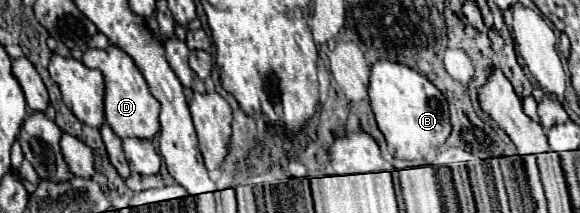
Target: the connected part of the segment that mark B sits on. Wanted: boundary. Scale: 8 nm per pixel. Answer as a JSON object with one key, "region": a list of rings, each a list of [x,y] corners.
{"region":[[[377,61],[371,69],[369,101],[377,125],[385,135],[387,149],[397,159],[425,159],[429,149],[441,147],[451,133],[449,107],[443,93],[427,77],[419,75],[407,65]]]}

